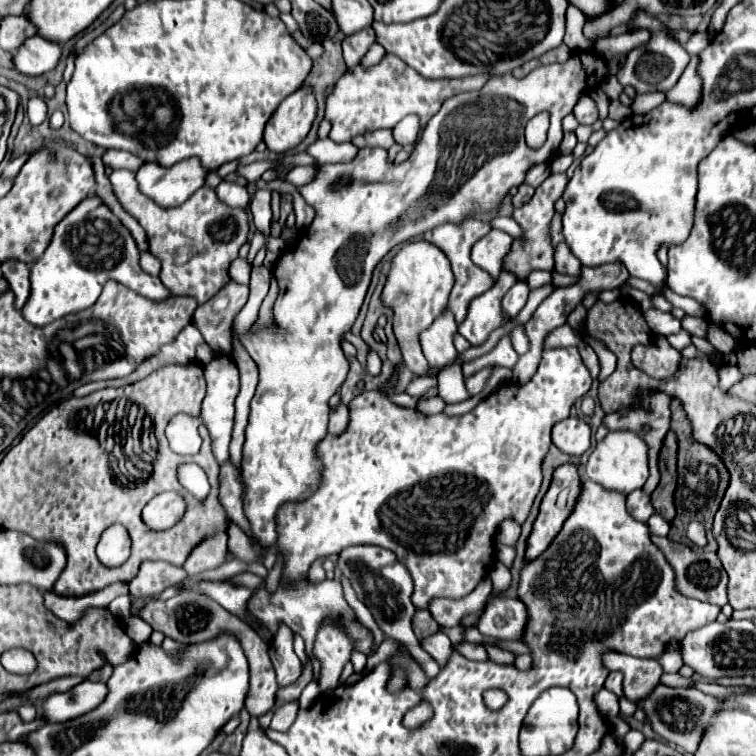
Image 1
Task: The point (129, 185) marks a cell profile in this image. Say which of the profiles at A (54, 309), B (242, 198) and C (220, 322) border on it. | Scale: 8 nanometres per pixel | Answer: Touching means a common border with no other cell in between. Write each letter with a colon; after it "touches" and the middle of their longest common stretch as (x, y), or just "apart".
A: touches (164, 285)
B: touches (228, 204)
C: touches (214, 292)

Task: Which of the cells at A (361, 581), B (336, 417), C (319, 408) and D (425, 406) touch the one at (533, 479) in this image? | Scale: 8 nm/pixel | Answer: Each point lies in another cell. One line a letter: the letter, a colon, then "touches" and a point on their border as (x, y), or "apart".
A: touches (396, 557)
B: touches (346, 426)
C: touches (305, 499)
D: touches (424, 414)

